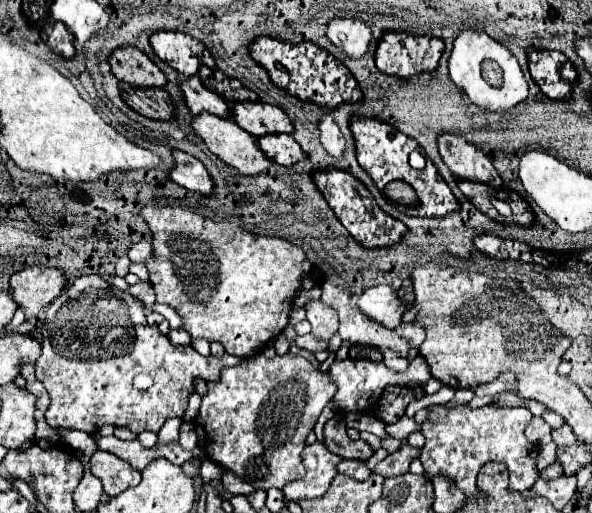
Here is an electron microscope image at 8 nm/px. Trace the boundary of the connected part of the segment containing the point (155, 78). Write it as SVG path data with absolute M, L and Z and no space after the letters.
M122 44L118 46L110 56L110 70L112 74L136 88L152 88L152 86L164 86L166 76L158 70L158 66L136 46Z

